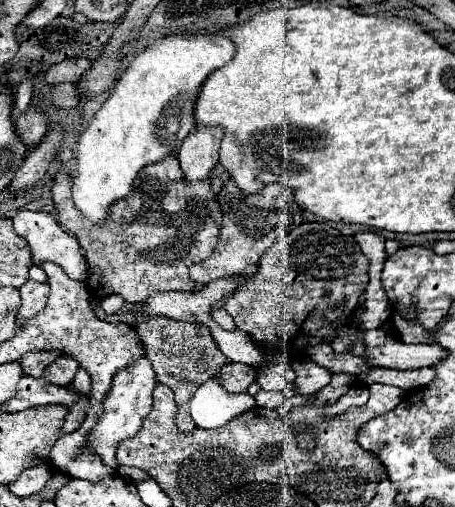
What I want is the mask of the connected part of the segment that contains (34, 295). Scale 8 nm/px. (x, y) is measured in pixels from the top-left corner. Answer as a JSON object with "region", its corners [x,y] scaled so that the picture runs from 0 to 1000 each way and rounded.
{"region":[[[64,552],[59,560],[51,560],[51,568],[42,568],[46,576],[46,607],[37,615],[37,639],[55,643],[55,631],[73,627],[77,619],[95,615],[99,600],[103,600],[103,584],[108,584],[108,560],[103,556],[77,556]]]}

